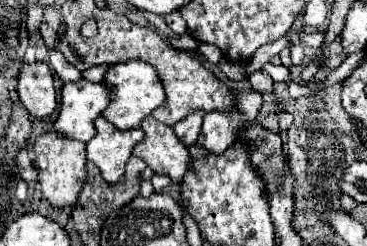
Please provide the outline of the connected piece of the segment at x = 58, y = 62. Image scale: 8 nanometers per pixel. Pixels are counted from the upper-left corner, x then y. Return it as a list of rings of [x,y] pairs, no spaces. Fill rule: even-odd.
[[[52,48],[50,50],[50,68],[64,80],[64,82],[72,82],[72,80],[78,80],[82,74],[78,68],[74,68],[58,48]]]

